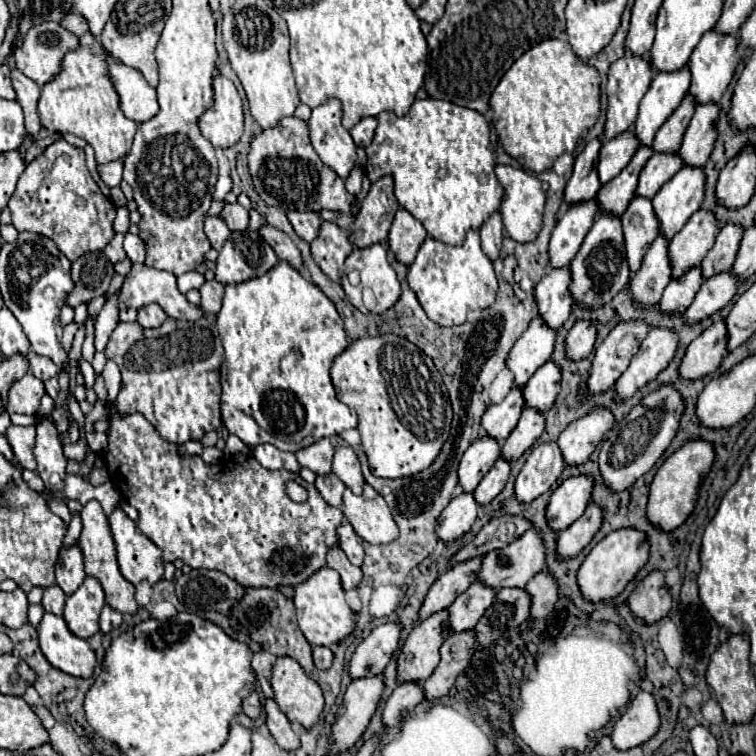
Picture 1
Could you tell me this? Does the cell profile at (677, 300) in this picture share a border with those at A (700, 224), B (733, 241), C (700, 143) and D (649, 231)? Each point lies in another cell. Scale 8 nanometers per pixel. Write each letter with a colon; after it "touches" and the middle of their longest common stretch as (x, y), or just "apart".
A: touches (685, 270)
B: touches (702, 271)
C: apart
D: apart

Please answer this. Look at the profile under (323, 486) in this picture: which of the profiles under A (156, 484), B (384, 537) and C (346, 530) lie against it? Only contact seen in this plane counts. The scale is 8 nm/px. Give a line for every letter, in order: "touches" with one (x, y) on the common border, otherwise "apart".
A: touches (324, 498)
B: touches (342, 497)
C: apart

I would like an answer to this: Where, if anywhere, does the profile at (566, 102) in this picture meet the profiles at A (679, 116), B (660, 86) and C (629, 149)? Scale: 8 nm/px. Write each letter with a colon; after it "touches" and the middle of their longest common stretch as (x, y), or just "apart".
A: apart
B: apart
C: apart

